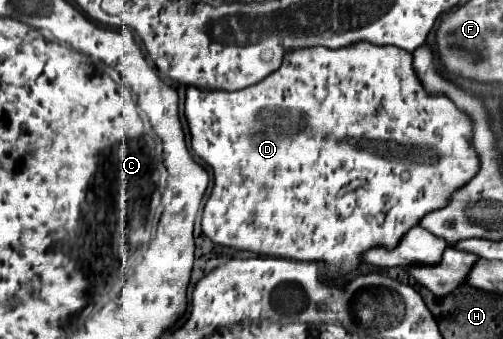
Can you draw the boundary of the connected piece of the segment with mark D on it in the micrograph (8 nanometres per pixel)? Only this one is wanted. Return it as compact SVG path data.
M353 43L351 47L341 47L341 49L327 49L327 47L305 47L305 49L293 49L293 51L287 51L285 53L285 59L281 63L281 67L277 71L273 71L273 75L267 75L261 83L253 85L253 87L245 87L241 91L201 91L199 87L189 87L187 89L187 99L185 99L185 117L187 117L187 125L189 125L189 133L191 133L191 147L193 151L197 153L197 157L201 157L211 169L213 169L213 189L211 189L211 195L203 207L203 219L201 219L201 229L203 233L217 245L223 245L223 247L233 247L233 249L245 249L245 251L255 251L259 255L269 255L269 257L283 257L283 259L291 259L291 261L307 261L307 263L313 263L313 261L321 261L325 263L325 269L323 269L323 275L327 279L337 279L337 277L345 277L347 273L355 271L361 263L363 263L363 253L373 249L373 247L383 247L383 249L393 249L397 247L397 243L403 239L405 231L409 231L409 227L415 227L419 225L419 221L429 215L431 211L437 211L441 207L445 207L449 203L449 199L453 197L453 193L457 189L463 187L463 183L469 183L469 179L473 179L473 173L477 175L479 171L479 155L475 153L475 147L473 147L473 123L469 119L469 115L465 111L459 111L459 107L445 95L433 95L433 93L427 93L425 87L421 85L419 77L415 75L415 69L413 69L413 55L403 51L403 49L397 49L397 47L377 47L377 45L371 45L371 43Z

